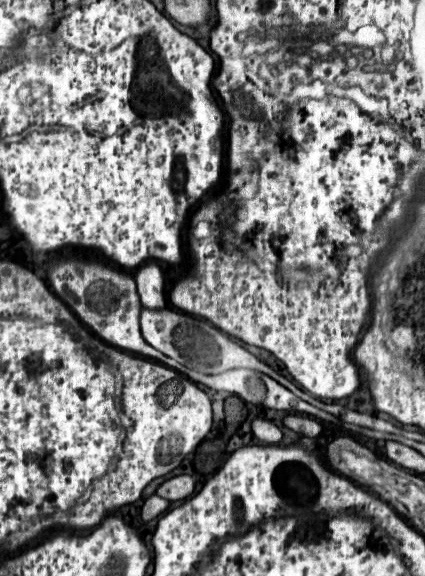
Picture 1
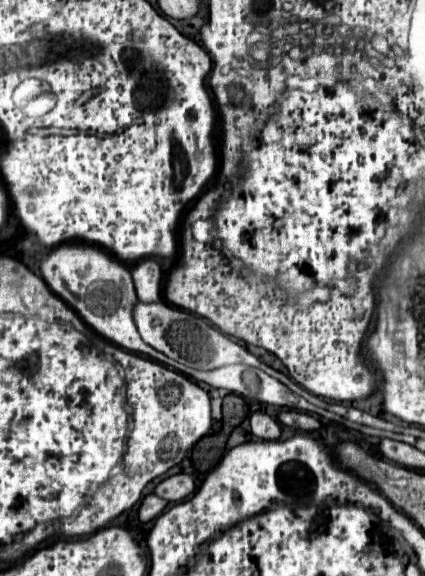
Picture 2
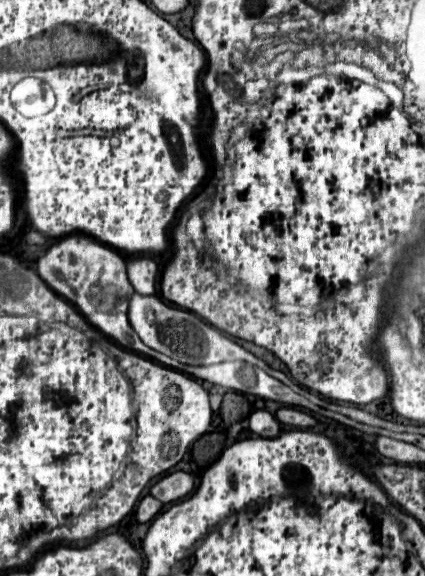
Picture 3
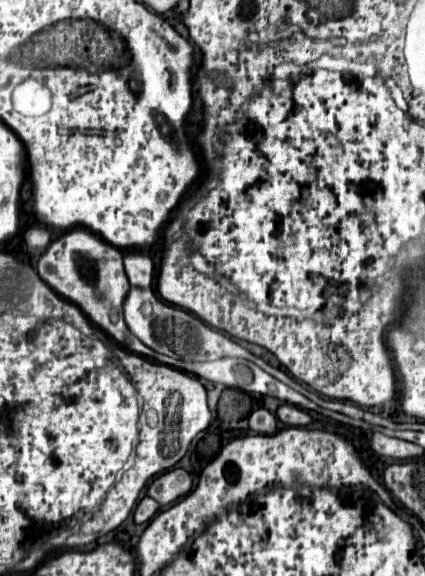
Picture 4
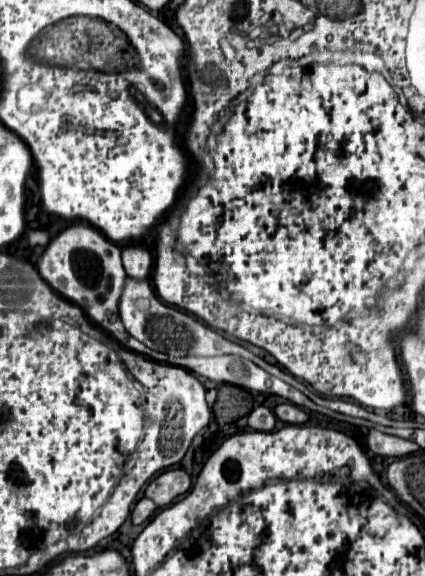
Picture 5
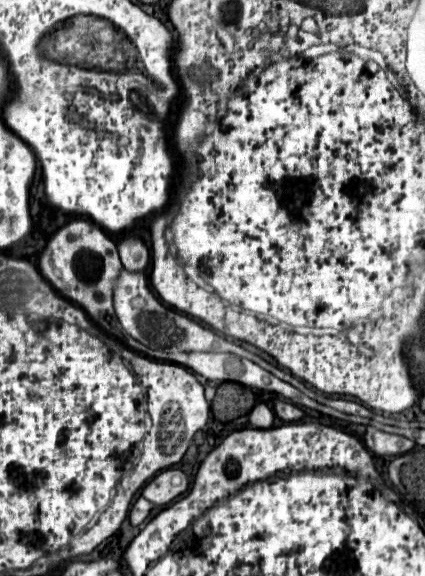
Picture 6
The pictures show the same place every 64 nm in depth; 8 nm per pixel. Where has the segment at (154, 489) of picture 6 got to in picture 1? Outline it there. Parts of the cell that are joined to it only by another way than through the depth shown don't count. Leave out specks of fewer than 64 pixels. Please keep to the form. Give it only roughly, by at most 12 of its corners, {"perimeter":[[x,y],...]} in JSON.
{"perimeter":[[174,476],[158,486],[166,500],[182,500],[194,492],[194,478]]}

